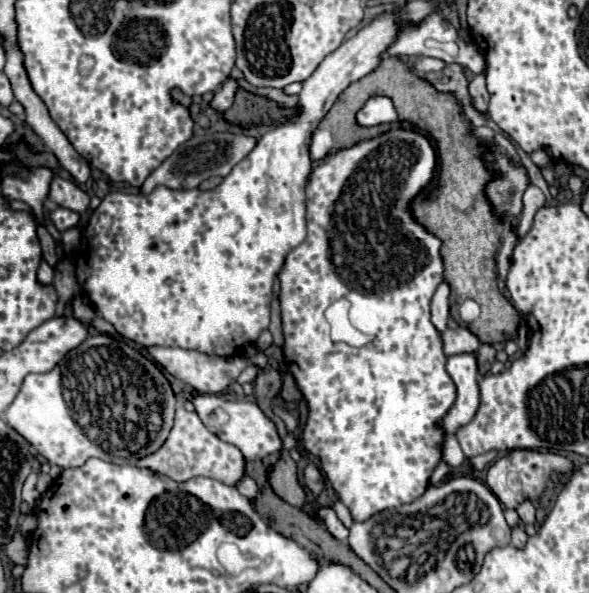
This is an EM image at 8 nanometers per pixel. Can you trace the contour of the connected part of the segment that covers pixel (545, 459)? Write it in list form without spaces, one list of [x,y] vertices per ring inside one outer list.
[[[511,450],[507,456],[495,460],[489,468],[487,468],[487,478],[485,484],[489,486],[489,490],[497,496],[497,500],[505,506],[505,508],[517,508],[523,500],[531,500],[535,502],[545,486],[547,480],[553,472],[559,474],[569,474],[573,470],[573,462],[561,454],[555,452],[541,452],[541,450]]]

